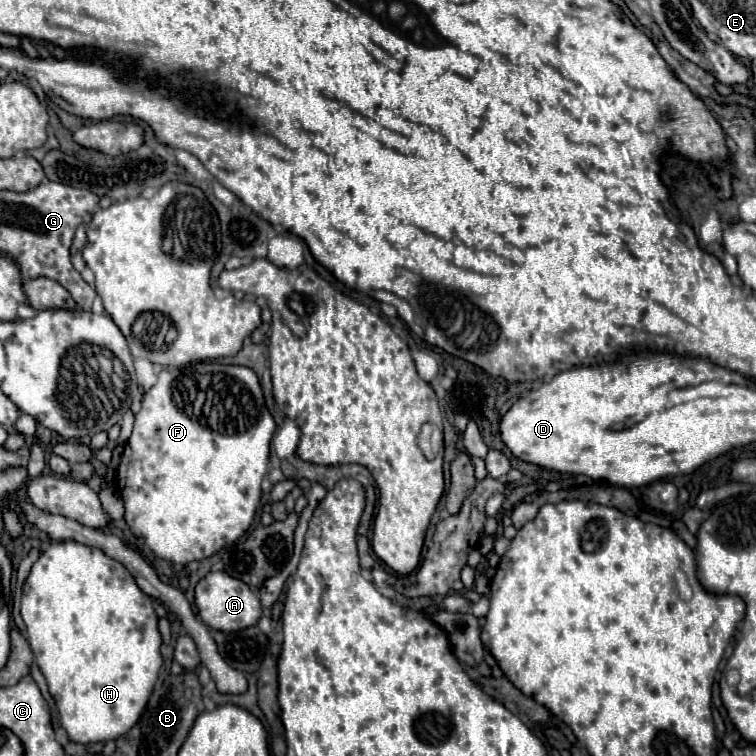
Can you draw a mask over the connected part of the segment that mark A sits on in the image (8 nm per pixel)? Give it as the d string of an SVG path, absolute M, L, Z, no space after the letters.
M209 572L205 578L199 580L199 584L195 588L195 606L199 610L201 620L211 630L221 630L221 632L245 630L249 626L255 626L257 620L261 618L259 598L249 590L249 586L245 582L235 580L225 572Z

